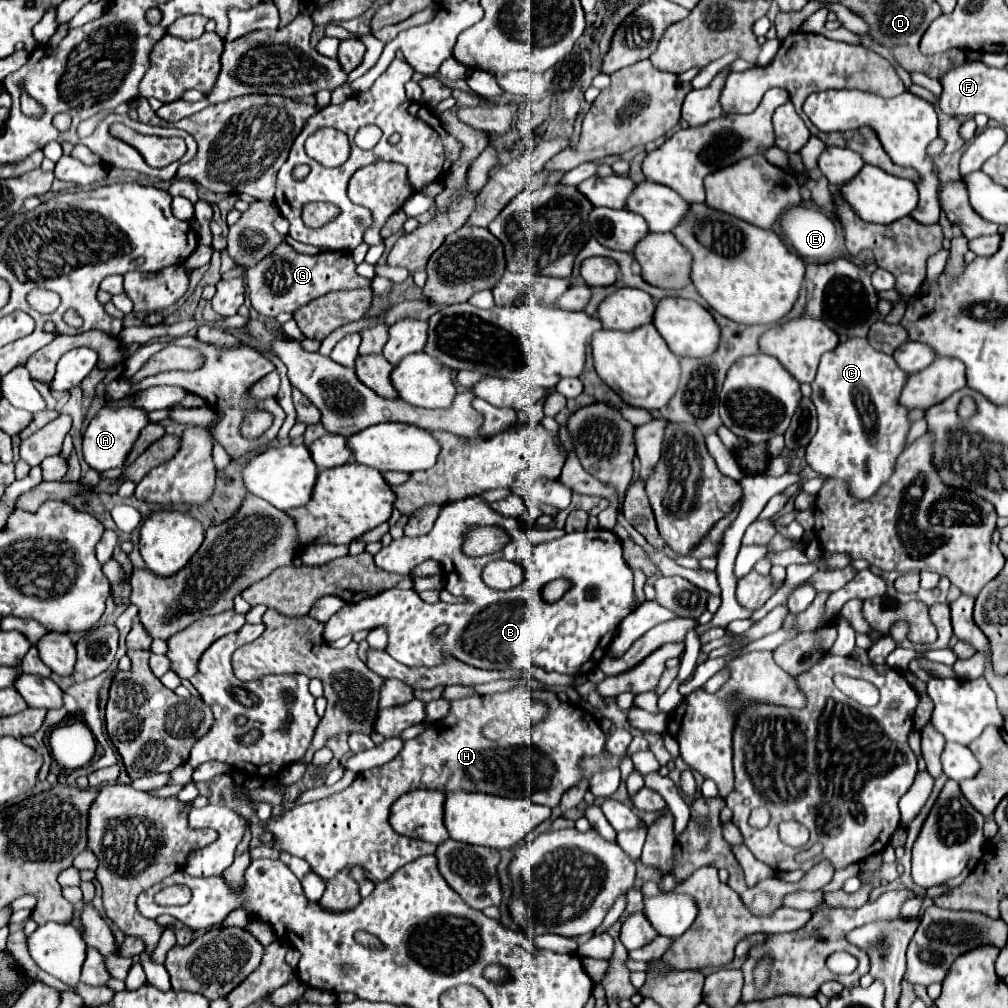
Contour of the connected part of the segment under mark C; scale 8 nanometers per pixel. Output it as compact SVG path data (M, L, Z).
M851 337L845 343L839 343L837 349L825 353L811 383L811 401L817 407L819 427L815 437L807 445L807 463L821 475L827 475L831 479L845 479L849 491L859 499L867 499L869 495L873 495L877 487L881 487L881 483L889 479L889 473L893 473L895 459L901 455L905 437L909 433L907 411L897 401L905 381L907 377L897 367L893 357L873 351L867 339Z

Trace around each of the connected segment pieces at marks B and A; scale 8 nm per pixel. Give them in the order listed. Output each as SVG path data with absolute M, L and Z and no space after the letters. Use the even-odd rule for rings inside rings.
M467 497L461 501L447 503L433 525L433 531L429 531L427 535L421 535L421 537L393 539L391 545L383 547L375 555L375 563L377 563L377 567L383 567L385 571L409 573L419 563L423 563L427 559L435 559L437 563L441 563L443 575L445 575L445 563L453 563L451 571L447 573L449 575L447 591L451 595L463 595L469 601L467 603L443 603L443 601L425 603L413 590L389 589L371 597L371 599L363 599L357 605L345 603L345 607L329 623L325 623L327 643L331 643L347 633L357 633L361 629L373 629L377 625L383 625L389 635L387 653L403 665L435 667L435 665L441 665L445 657L451 657L451 659L457 659L457 661L467 663L477 669L495 669L495 671L503 671L503 669L523 669L523 671L529 669L531 671L533 667L541 667L545 671L557 671L557 673L565 673L565 675L577 675L577 673L581 673L583 667L585 667L585 671L589 671L605 655L607 645L615 637L619 623L637 607L635 591L633 591L633 573L627 567L627 563L623 561L621 541L611 531L597 529L597 531L567 533L561 539L541 543L541 545L532 545L526 539L525 532L516 519L501 517L499 513L491 511L481 497ZM471 527L499 527L509 535L509 545L497 553L487 555L487 557L465 557L461 547L465 541L465 531L469 531ZM493 561L509 561L509 563L521 565L523 567L523 581L519 585L511 587L511 591L489 589L487 583L483 583L483 571L481 579L481 569L485 569L485 565L493 563ZM553 579L567 579L571 583L571 587L559 601L547 603L541 597L541 589L545 583L549 583ZM445 623L449 629L441 637L433 635L433 631Z
M121 407L121 409L101 409L83 433L83 455L91 469L107 471L121 467L125 463L125 455L129 455L133 441L141 433L141 429L149 423L147 411L135 407Z

